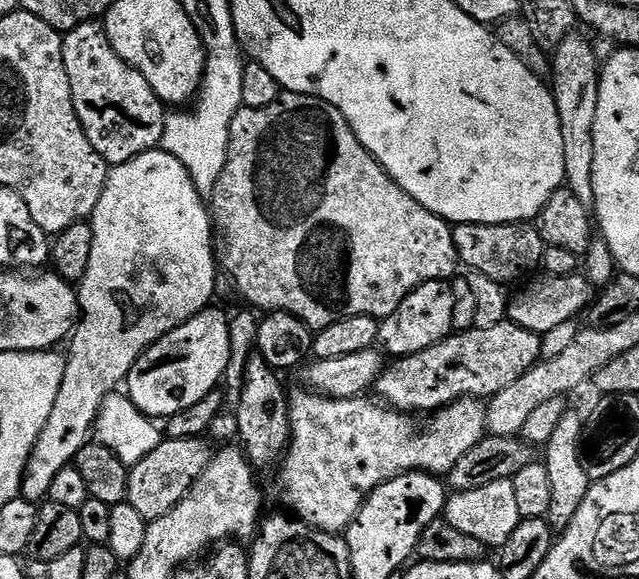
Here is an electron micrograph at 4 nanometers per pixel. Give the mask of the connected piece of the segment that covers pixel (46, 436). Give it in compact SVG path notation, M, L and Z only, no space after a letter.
M155 149L146 151L142 155L137 155L132 161L127 163L119 163L109 168L106 184L104 185L104 193L100 193L100 201L96 205L93 215L88 220L92 229L92 255L88 262L88 273L84 273L80 284L80 322L72 332L72 338L69 340L70 355L66 359L66 372L62 375L62 384L60 385L60 393L56 393L56 405L52 409L52 413L48 417L48 421L44 425L44 429L40 433L40 437L36 441L36 445L32 449L32 453L28 457L28 465L22 474L21 498L41 504L43 500L49 496L52 489L52 481L61 470L73 464L76 453L80 453L80 449L84 449L84 445L91 442L92 432L95 430L98 422L98 414L104 405L104 401L115 390L114 387L123 382L126 376L136 365L136 361L149 349L156 341L160 341L160 337L164 337L168 333L172 333L172 329L176 329L180 325L187 323L192 317L196 317L201 311L207 310L211 306L210 303L214 299L214 286L218 283L218 275L220 276L220 267L216 262L214 254L214 240L212 238L212 220L204 202L204 197L196 189L196 185L192 181L192 177L188 173L188 169L184 165L180 165L180 161L176 157L172 157L168 152Z

